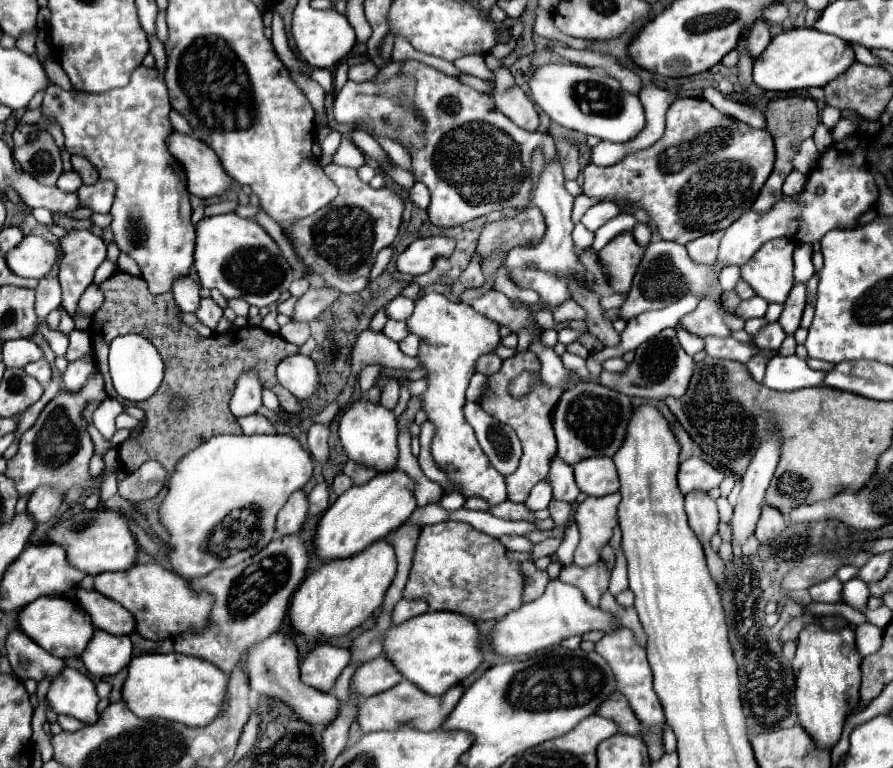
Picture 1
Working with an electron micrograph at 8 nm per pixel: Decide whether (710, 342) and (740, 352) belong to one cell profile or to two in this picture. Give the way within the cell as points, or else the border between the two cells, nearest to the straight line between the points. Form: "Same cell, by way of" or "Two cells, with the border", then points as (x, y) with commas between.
Same cell, by way of (721, 354)

